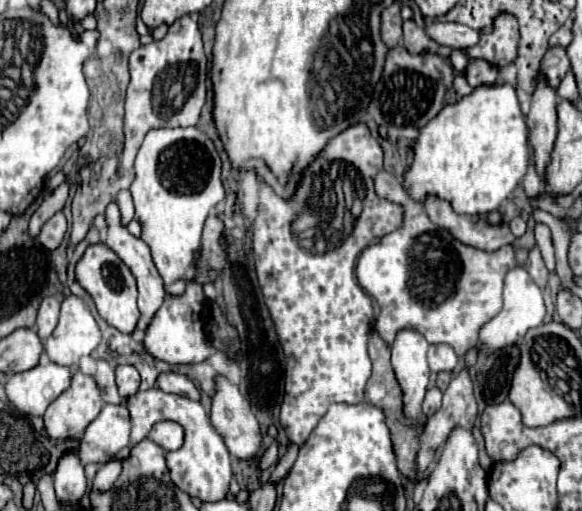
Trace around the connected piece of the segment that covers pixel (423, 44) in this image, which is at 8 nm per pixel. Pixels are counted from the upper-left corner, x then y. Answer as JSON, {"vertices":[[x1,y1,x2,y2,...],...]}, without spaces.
{"vertices":[[405,21,403,23,403,33,405,33,403,45,407,47,409,53,429,51,429,53,435,53,435,55,441,55,441,57,449,57,449,53,451,53,449,47,439,45,431,37,427,37,423,27,419,27,415,21]]}

